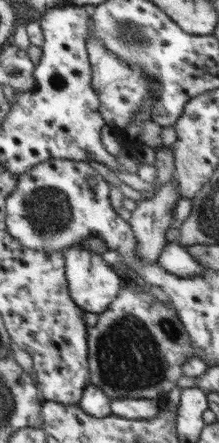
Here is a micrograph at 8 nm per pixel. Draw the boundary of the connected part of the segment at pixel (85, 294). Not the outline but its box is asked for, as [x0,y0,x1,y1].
[65,244,121,315]

